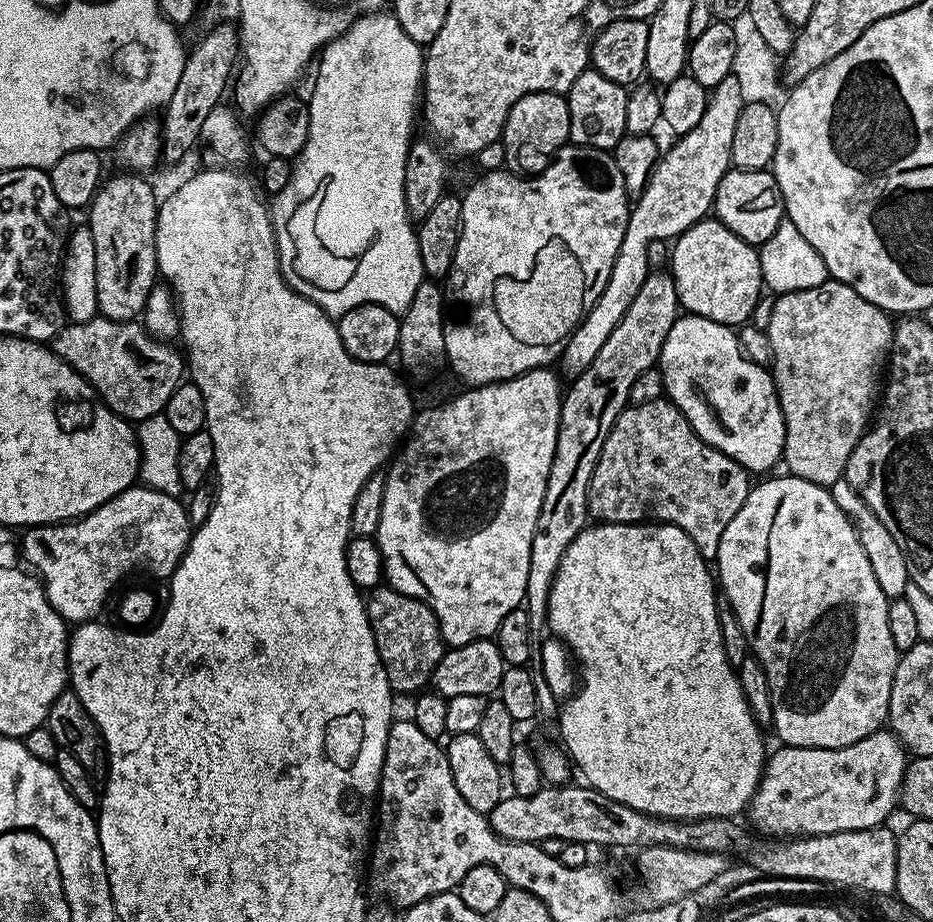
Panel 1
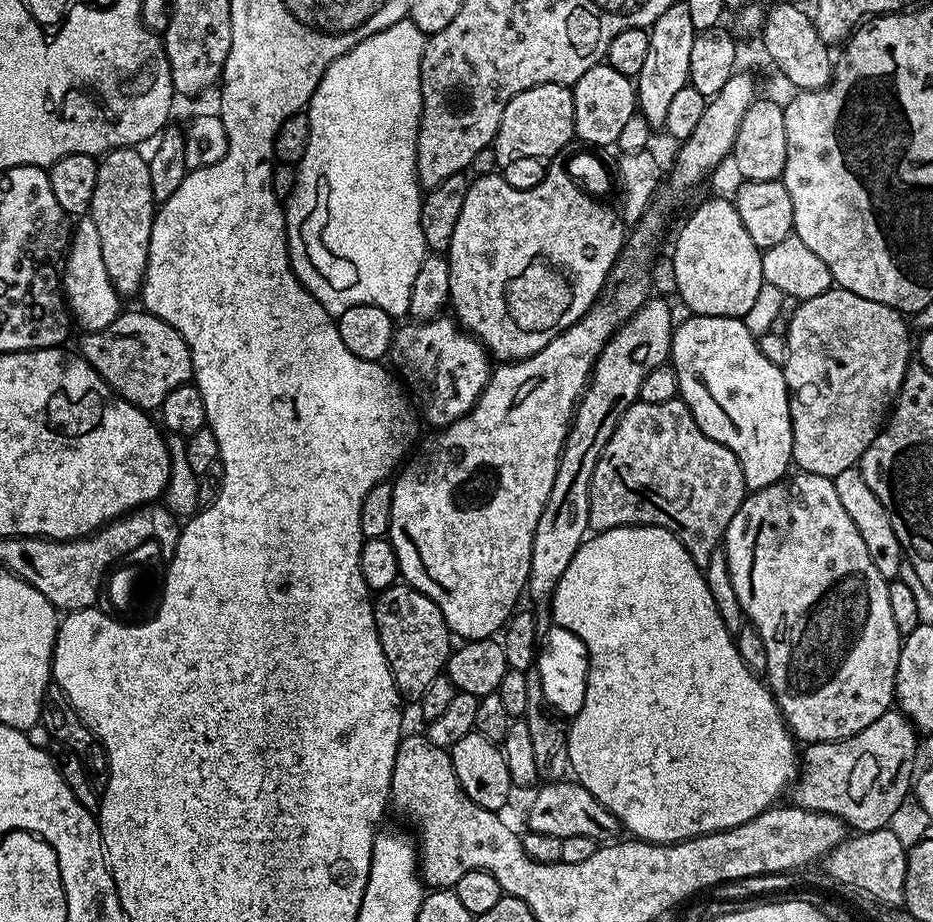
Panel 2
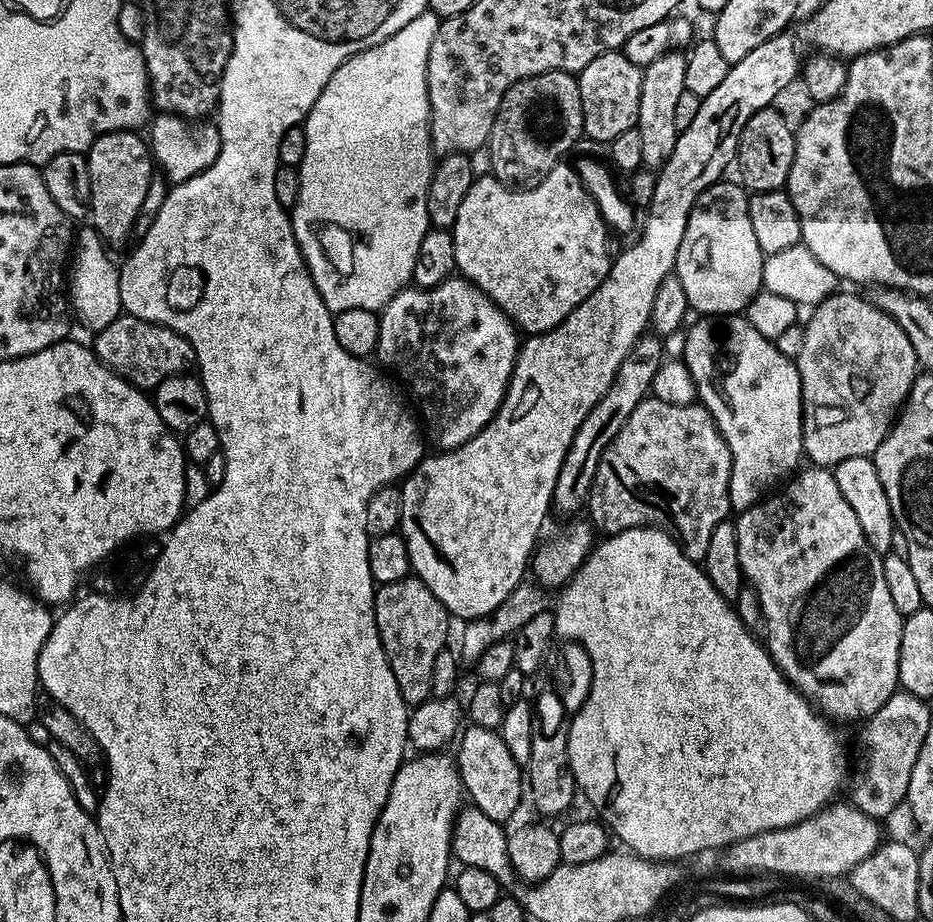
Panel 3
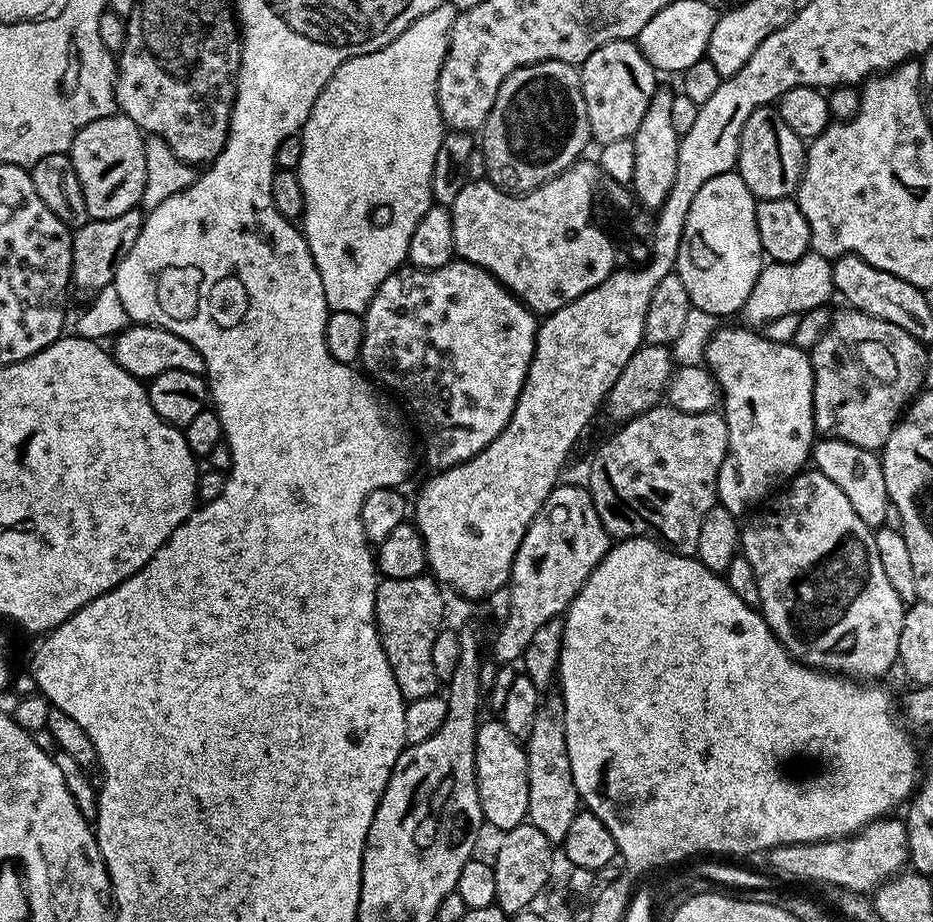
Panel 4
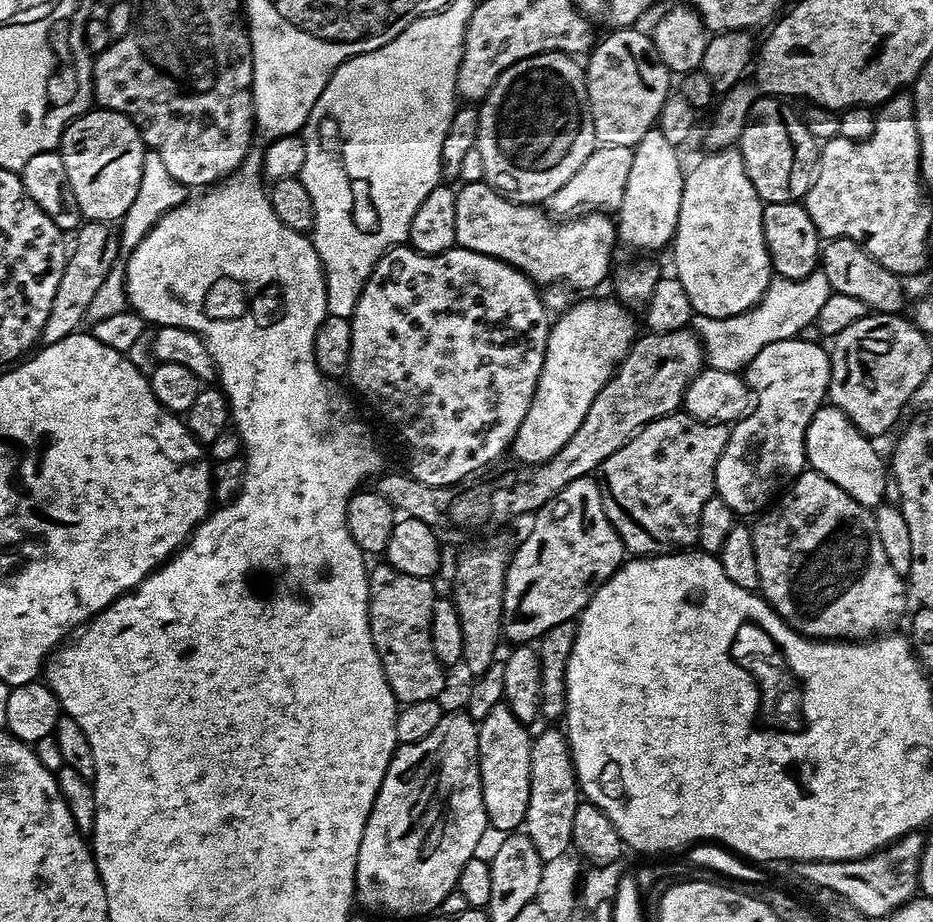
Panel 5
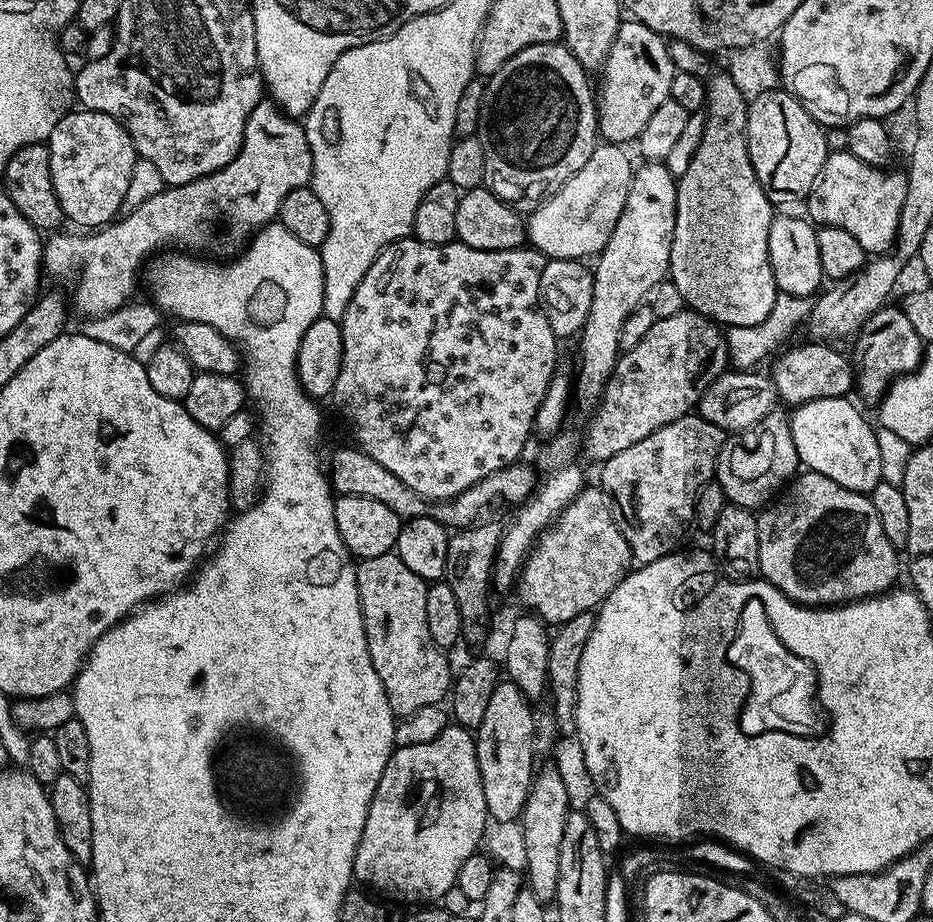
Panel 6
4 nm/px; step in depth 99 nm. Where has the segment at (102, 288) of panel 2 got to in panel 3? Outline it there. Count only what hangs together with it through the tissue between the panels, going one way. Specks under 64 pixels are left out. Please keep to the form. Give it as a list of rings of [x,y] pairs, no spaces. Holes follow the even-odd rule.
[[[90,224],[80,227],[74,238],[66,295],[73,319],[95,334],[110,326],[122,314],[120,274],[119,267],[110,260],[99,232]]]

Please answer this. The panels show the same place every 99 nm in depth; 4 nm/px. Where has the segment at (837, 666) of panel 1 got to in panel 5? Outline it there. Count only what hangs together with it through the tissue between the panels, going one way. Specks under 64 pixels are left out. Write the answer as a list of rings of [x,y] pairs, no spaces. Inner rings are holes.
[[[805,470],[791,484],[787,485],[783,495],[771,506],[763,509],[755,517],[755,520],[756,524],[753,523],[751,529],[752,537],[754,538],[754,558],[758,558],[759,591],[764,599],[768,601],[770,607],[795,632],[801,632],[803,636],[810,636],[813,640],[863,640],[895,629],[892,627],[899,622],[900,615],[904,612],[904,607],[907,606],[908,600],[910,601],[909,593],[906,591],[905,577],[897,574],[894,566],[890,566],[890,562],[886,562],[886,550],[882,550],[882,542],[878,539],[878,530],[876,529],[872,512],[863,508],[858,502],[854,502],[854,498],[850,498],[850,494],[846,494],[846,490],[834,486],[834,482],[830,482],[830,478],[826,478],[822,474]]]

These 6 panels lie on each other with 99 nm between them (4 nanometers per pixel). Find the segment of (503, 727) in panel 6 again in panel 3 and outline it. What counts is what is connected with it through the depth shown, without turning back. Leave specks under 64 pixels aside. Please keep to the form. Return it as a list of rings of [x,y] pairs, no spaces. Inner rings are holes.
[[[482,726],[465,727],[455,748],[456,769],[460,771],[460,780],[464,783],[467,799],[478,810],[482,810],[486,818],[507,822],[519,810],[520,799],[525,799],[526,780],[522,775],[522,765],[514,762],[514,757],[510,755],[506,742],[502,742],[499,731]]]

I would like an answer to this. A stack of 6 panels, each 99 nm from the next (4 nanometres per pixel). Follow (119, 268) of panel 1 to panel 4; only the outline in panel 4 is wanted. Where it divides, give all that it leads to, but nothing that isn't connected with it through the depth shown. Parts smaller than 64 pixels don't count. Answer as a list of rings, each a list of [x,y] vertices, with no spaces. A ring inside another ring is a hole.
[[[123,114],[104,115],[98,122],[90,122],[78,130],[70,155],[74,174],[78,174],[78,182],[82,182],[82,198],[86,198],[91,219],[118,218],[118,214],[126,214],[126,210],[141,203],[146,186],[145,137],[140,127]]]

